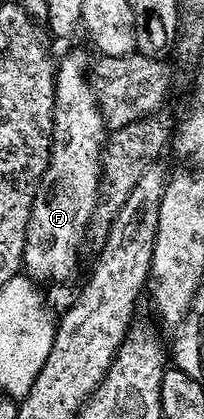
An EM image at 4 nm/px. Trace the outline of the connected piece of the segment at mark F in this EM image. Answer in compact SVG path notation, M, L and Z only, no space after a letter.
M76 48L70 51L64 58L61 57L54 78L53 106L55 108L55 130L54 136L52 137L51 164L48 167L46 176L43 178L39 192L36 193L35 196L34 208L31 210L30 224L27 228L27 244L24 249L23 269L25 270L27 277L38 284L43 284L43 282L64 282L71 278L78 264L80 248L82 244L85 245L87 239L87 230L89 222L93 218L94 208L97 207L97 196L100 194L100 178L103 170L104 147L107 145L107 138L110 132L107 128L104 114L101 112L100 105L97 103L97 94L93 90L90 79L91 66L92 59L90 60L87 52L80 48Z

